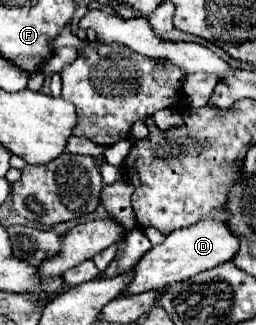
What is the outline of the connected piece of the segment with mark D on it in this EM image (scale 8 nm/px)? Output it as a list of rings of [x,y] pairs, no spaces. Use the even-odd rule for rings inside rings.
[[[200,220],[194,226],[174,230],[166,236],[166,244],[152,246],[146,256],[140,258],[140,262],[132,268],[132,282],[126,286],[122,296],[134,296],[148,290],[162,290],[168,284],[188,280],[190,276],[214,268],[222,262],[232,260],[232,256],[238,250],[238,238],[226,228],[226,222],[216,220]]]

